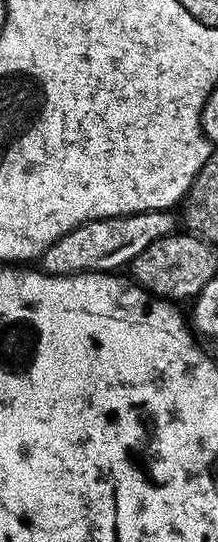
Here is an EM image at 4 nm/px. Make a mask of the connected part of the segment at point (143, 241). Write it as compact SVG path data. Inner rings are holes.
M169 210L145 211L135 215L117 215L88 221L72 229L72 233L60 237L60 241L56 241L42 254L41 270L48 275L79 275L89 271L117 272L136 257L140 257L140 253L144 253L144 249L148 249L152 241L160 241L160 237L175 234L176 219L170 215L173 214Z

